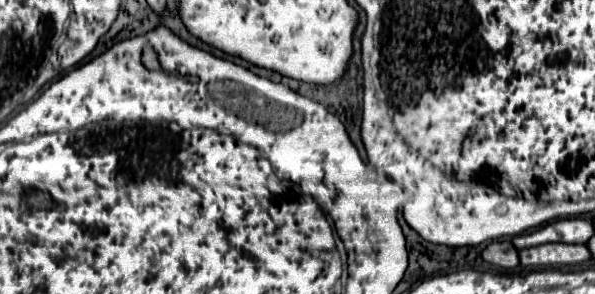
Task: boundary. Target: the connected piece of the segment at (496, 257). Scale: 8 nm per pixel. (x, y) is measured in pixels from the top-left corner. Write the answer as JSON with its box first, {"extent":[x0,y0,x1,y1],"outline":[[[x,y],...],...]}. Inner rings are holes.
{"extent":[483,240,519,268],"outline":[[[501,240],[501,242],[491,242],[485,250],[483,250],[483,260],[491,262],[495,266],[501,268],[515,268],[519,264],[519,252],[517,248],[511,244],[511,240]]]}

